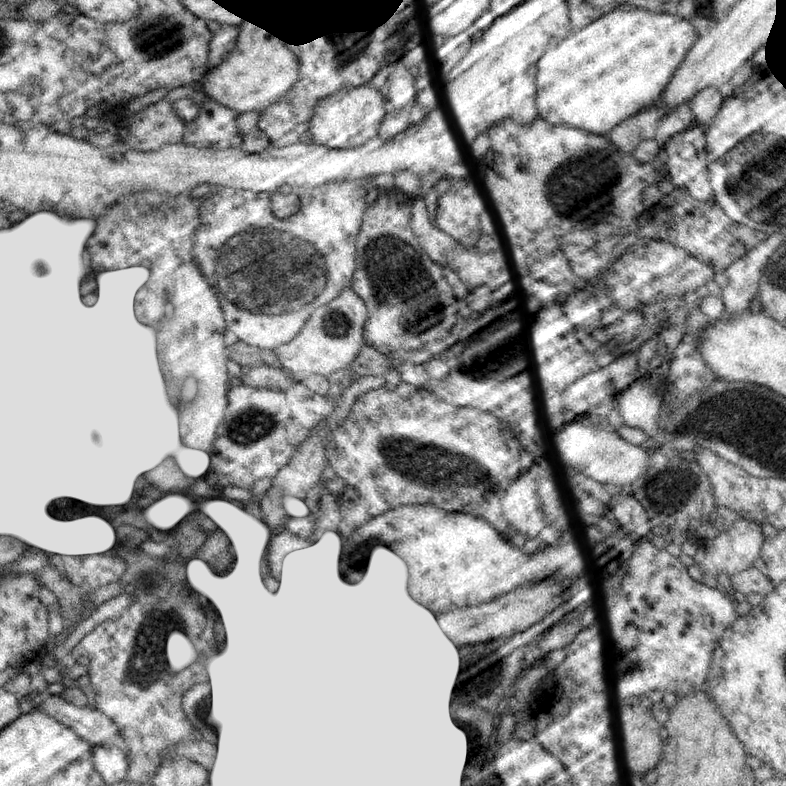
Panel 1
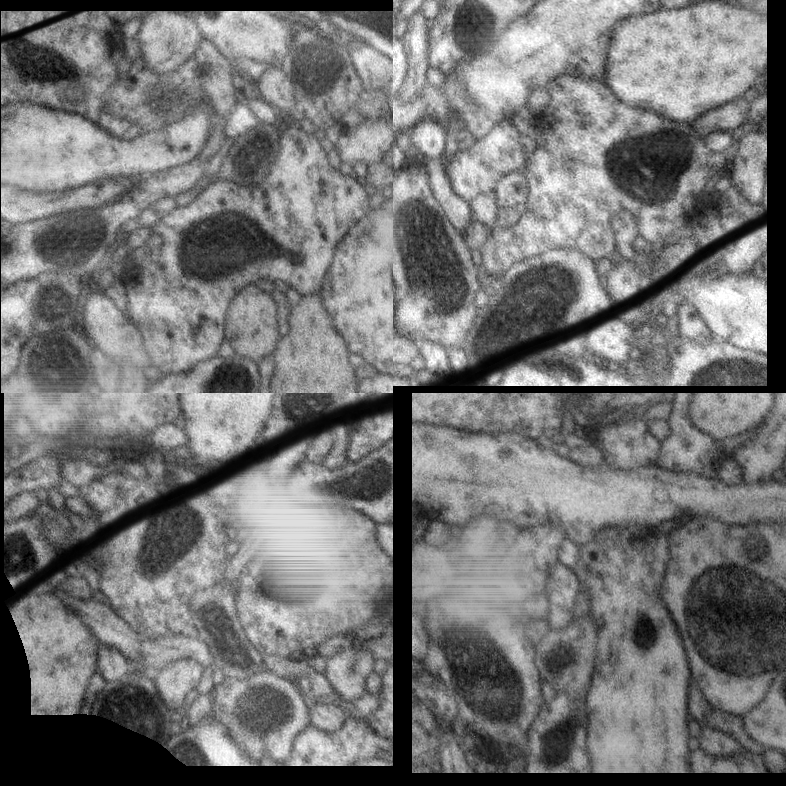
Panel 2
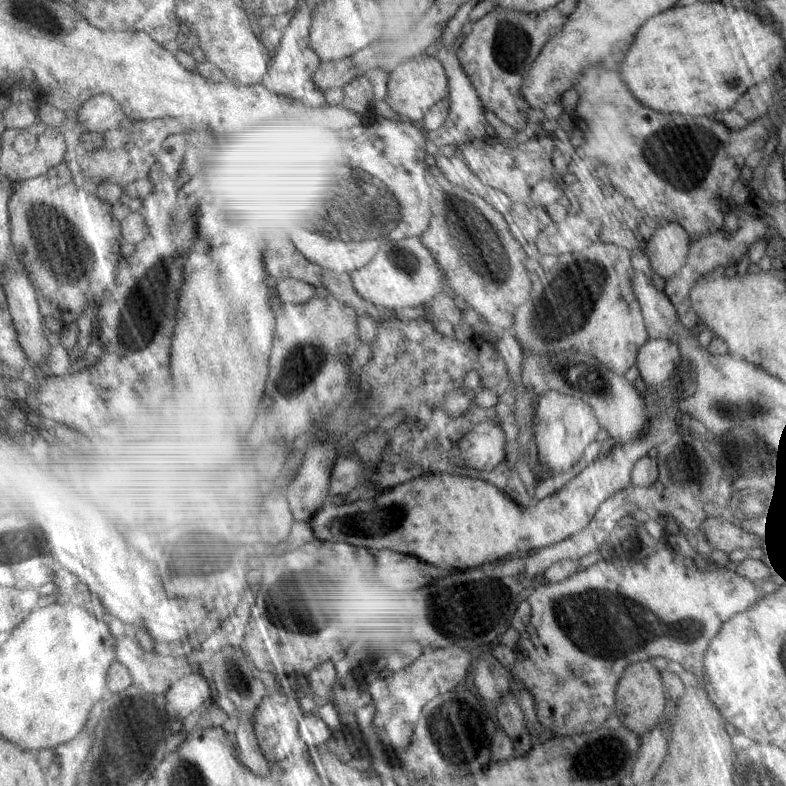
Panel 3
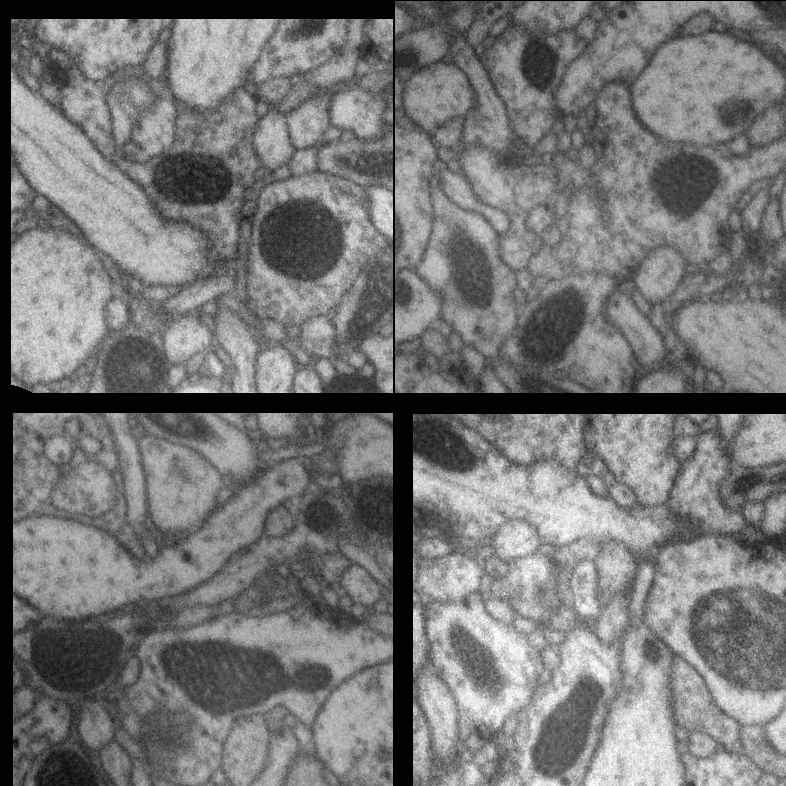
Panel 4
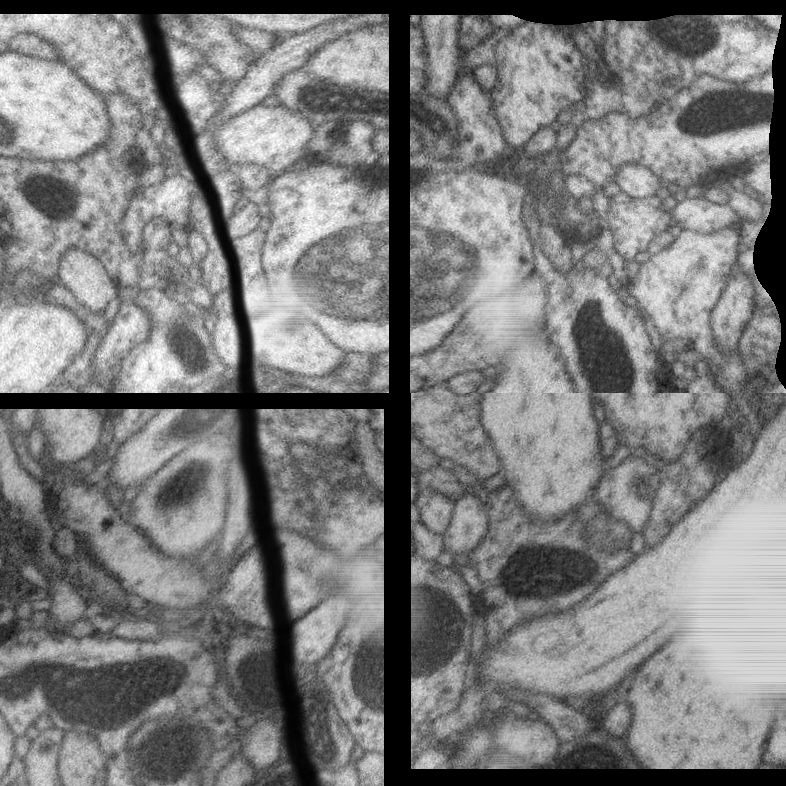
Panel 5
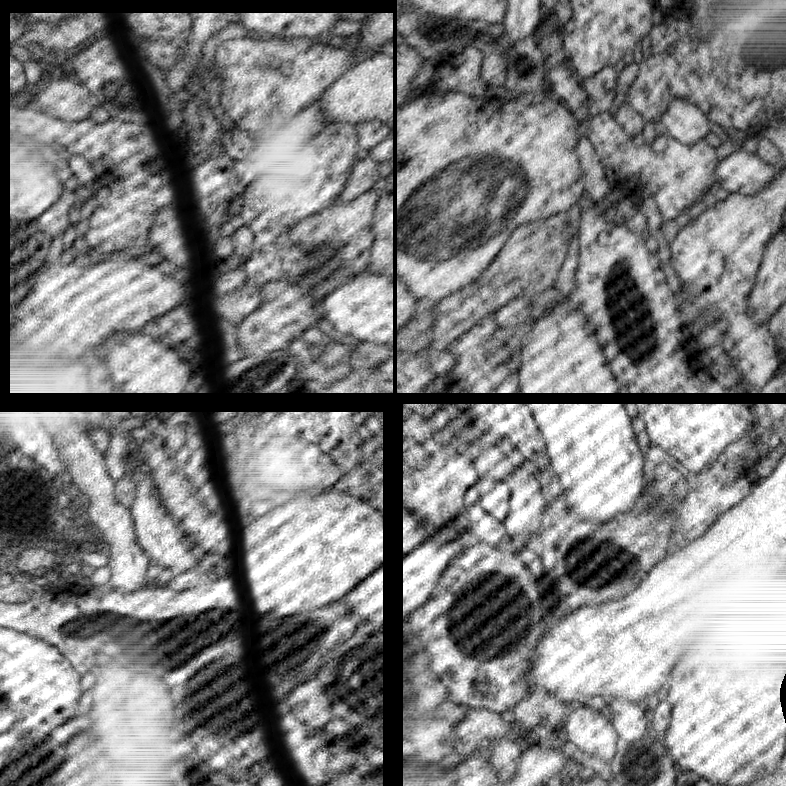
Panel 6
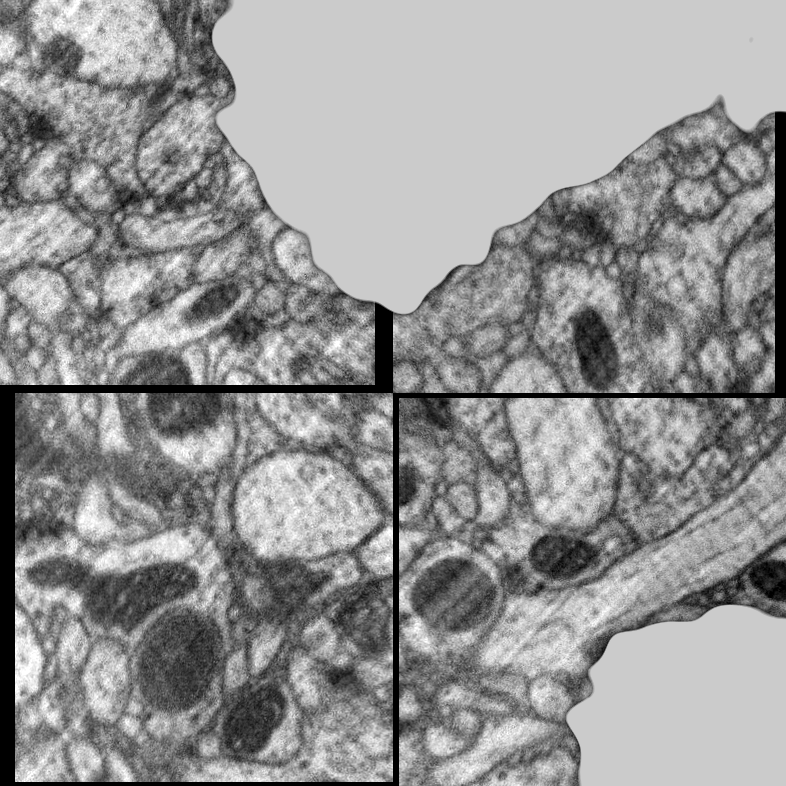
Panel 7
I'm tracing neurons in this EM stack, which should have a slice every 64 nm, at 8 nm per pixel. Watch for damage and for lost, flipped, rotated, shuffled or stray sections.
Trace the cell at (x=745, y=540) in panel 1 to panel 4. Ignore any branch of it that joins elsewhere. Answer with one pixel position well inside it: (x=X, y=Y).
(x=363, y=590)

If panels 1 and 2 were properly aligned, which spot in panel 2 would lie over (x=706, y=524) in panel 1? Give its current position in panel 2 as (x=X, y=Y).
(x=351, y=108)

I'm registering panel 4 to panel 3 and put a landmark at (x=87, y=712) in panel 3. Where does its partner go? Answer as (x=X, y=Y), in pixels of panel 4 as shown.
(x=83, y=350)

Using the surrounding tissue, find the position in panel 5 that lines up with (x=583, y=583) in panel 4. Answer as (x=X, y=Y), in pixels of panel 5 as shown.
(x=588, y=221)

